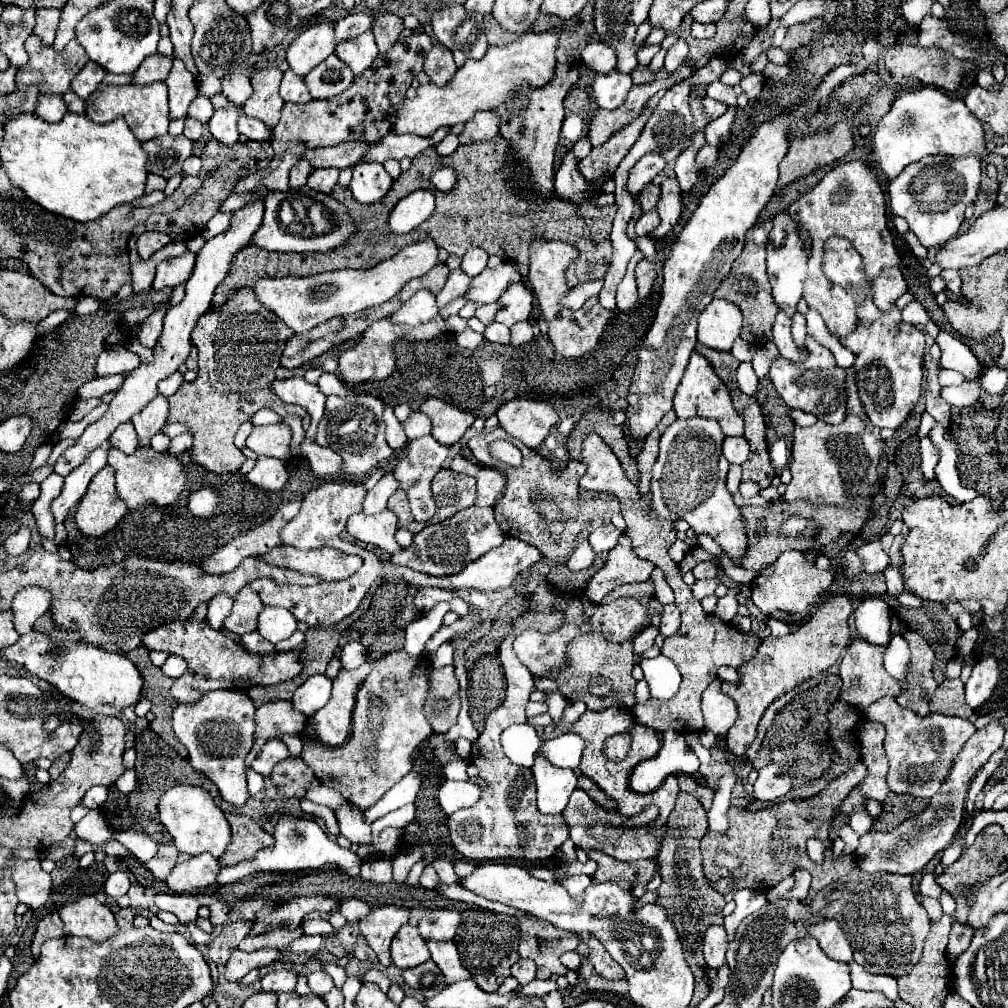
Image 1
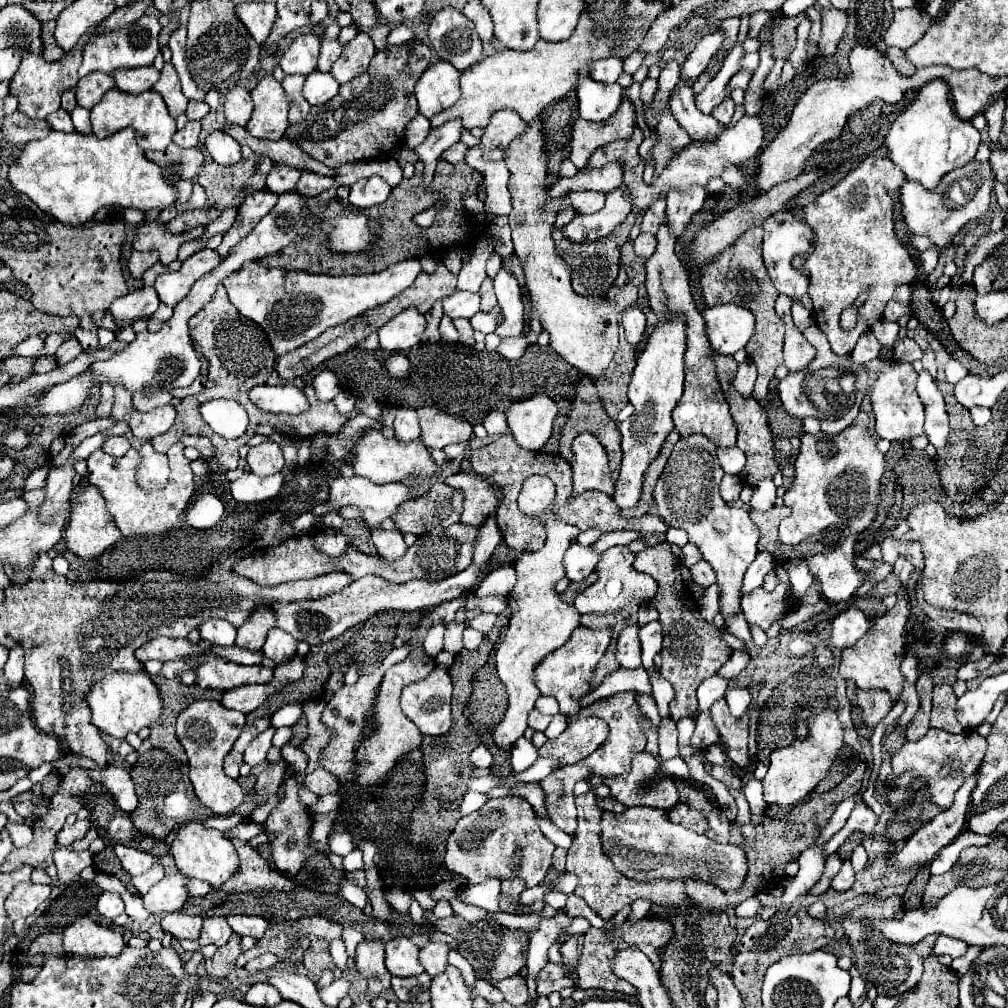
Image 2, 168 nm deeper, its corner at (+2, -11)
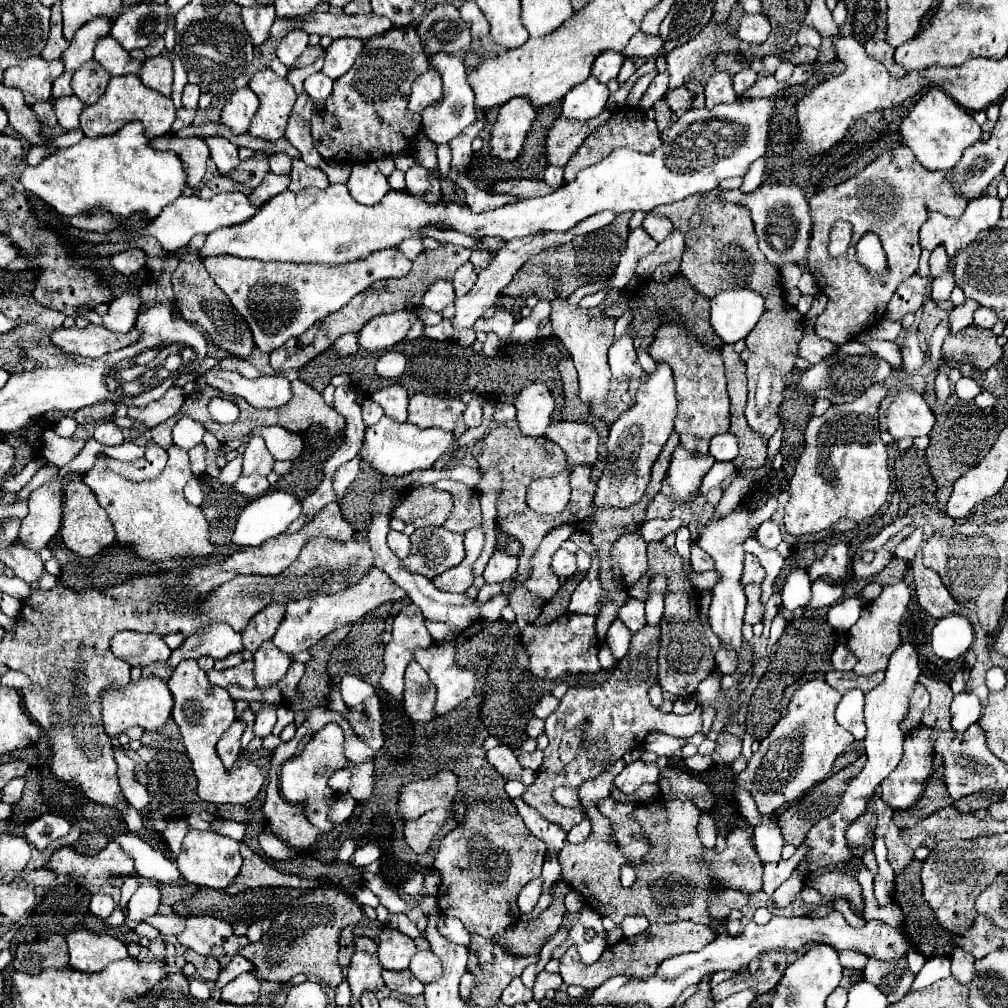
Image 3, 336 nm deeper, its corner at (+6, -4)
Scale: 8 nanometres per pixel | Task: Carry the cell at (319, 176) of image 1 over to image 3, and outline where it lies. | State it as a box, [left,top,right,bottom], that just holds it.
[290,159,330,191]

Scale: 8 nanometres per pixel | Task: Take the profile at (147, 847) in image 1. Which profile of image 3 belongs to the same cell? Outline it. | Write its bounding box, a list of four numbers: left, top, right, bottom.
[44,841,134,891]

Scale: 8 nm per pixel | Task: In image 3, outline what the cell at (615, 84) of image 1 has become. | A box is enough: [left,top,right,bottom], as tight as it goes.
[562,77,608,121]

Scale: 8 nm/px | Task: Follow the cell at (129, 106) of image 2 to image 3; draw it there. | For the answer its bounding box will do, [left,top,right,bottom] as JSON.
[80,75,176,139]

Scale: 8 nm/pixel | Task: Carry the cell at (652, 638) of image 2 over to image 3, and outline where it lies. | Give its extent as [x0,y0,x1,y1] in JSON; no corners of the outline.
[618,597,646,633]

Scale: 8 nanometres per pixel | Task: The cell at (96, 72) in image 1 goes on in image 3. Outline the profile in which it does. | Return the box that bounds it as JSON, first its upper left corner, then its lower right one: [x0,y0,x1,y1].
[72,59,110,105]

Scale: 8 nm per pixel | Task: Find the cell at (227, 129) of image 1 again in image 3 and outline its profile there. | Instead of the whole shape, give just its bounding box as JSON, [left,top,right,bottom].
[206,137,240,175]

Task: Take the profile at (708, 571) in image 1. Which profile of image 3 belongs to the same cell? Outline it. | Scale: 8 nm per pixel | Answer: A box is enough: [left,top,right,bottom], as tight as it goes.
[690,543,714,573]

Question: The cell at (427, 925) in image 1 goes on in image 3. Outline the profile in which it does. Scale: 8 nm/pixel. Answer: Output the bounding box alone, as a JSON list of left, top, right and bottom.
[410,951,442,983]

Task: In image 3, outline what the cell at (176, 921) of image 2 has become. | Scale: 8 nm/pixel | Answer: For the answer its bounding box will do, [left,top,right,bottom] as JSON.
[176,917,248,957]

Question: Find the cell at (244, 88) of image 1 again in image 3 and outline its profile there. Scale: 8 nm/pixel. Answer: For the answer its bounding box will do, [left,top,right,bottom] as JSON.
[222,89,258,135]

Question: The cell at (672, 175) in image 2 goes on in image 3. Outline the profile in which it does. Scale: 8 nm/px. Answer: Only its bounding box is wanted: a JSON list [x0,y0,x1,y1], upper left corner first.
[200,95,776,265]

